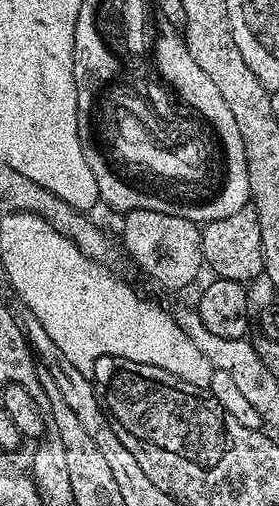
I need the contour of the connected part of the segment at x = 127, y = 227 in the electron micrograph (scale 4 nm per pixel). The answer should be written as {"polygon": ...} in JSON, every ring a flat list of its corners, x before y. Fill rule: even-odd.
{"polygon":[[134,209,123,216,124,247,128,255,153,279,164,287,188,287,200,275,200,267,205,266,202,245,200,244,201,228,191,223,186,217,174,217,170,213,158,213,154,209]]}

